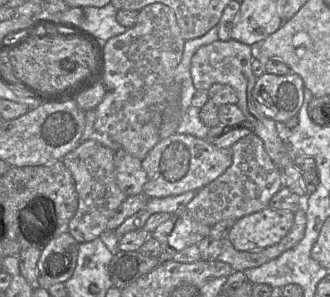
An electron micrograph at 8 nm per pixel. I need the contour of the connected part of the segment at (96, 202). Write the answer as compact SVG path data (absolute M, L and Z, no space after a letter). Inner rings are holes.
M95 140L81 142L63 157L78 193L78 208L69 222L68 232L78 242L90 242L107 230L107 223L127 197L119 188L114 169L115 151Z

